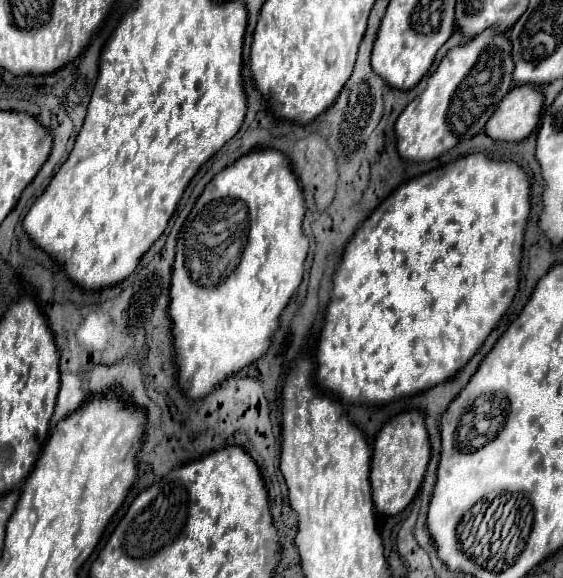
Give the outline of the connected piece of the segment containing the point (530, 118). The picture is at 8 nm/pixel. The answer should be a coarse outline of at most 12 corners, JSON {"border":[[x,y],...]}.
{"border":[[532,85],[508,91],[486,135],[522,141],[540,121],[544,95]]}

